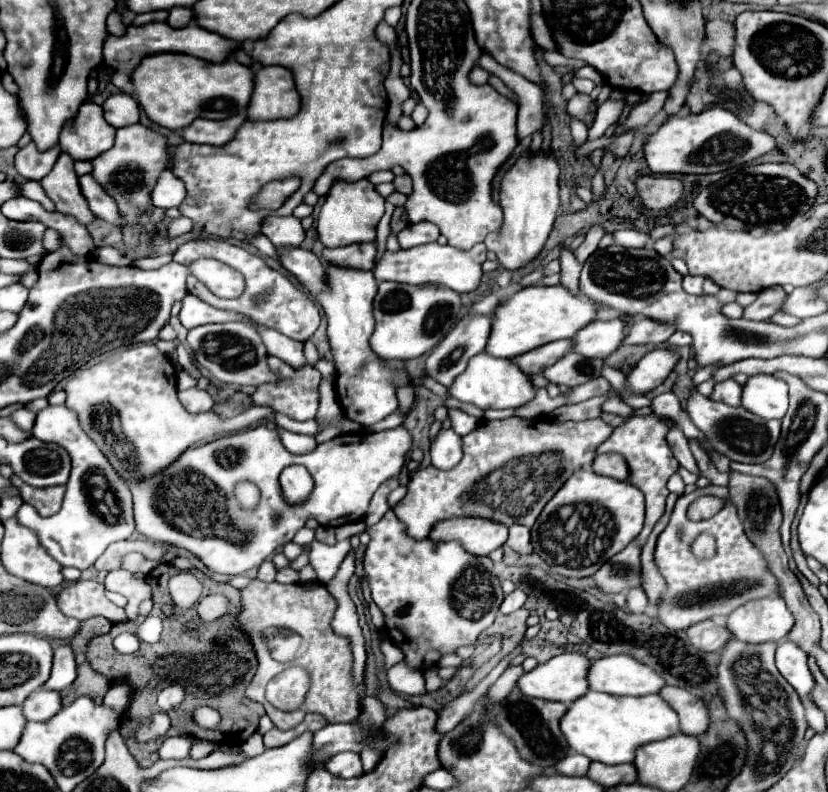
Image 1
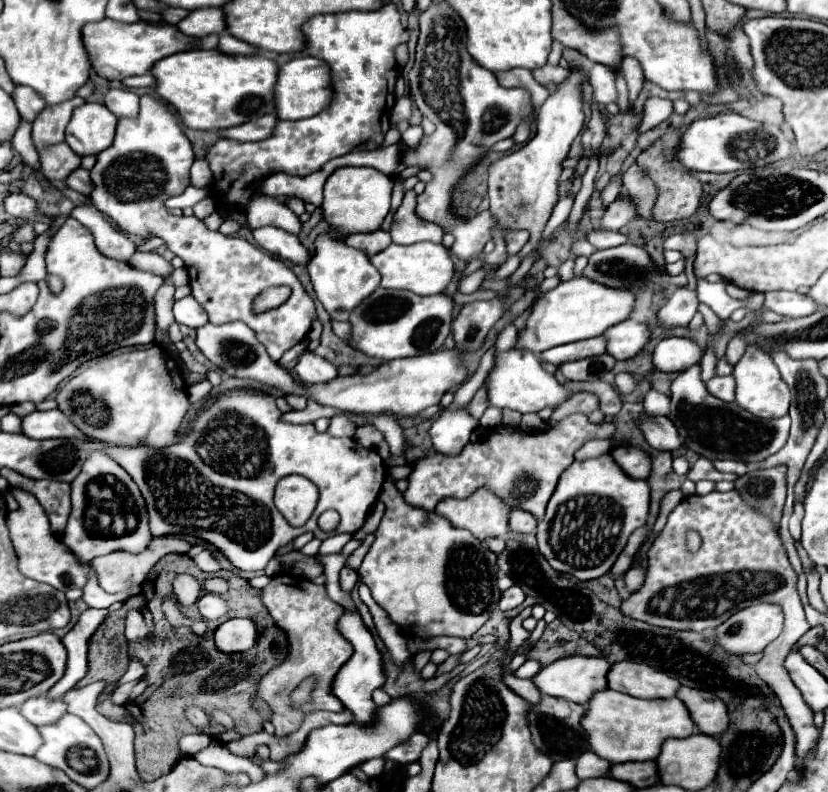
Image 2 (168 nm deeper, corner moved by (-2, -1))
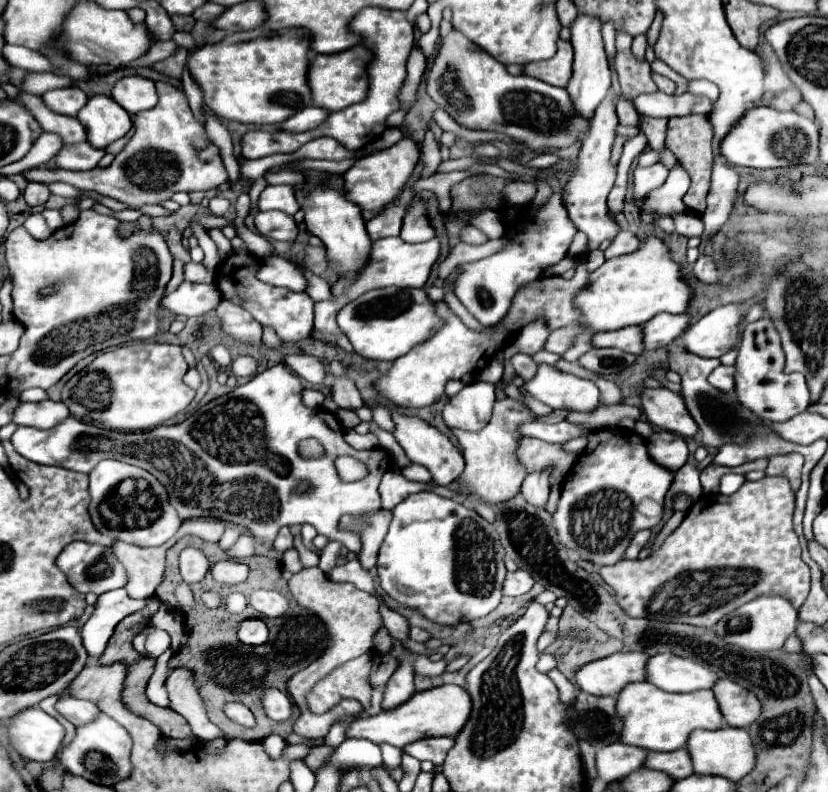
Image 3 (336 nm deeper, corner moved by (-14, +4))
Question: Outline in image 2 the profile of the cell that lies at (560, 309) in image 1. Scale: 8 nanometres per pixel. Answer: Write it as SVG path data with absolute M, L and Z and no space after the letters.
M586 277L562 281L532 305L532 313L526 327L518 333L514 349L532 349L532 353L542 353L556 345L580 341L582 337L598 337L604 329L628 319L632 307L634 295L626 289L610 289L596 281L588 281Z

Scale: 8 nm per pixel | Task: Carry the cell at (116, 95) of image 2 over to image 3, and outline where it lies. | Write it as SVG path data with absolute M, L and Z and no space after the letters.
M138 74L120 78L112 88L112 98L130 114L150 110L158 102L154 82Z

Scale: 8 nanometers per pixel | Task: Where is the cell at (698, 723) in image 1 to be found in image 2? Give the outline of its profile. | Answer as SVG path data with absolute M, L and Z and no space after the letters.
M680 687L676 697L680 697L690 709L690 717L700 733L718 735L728 727L728 709L714 693L694 687Z

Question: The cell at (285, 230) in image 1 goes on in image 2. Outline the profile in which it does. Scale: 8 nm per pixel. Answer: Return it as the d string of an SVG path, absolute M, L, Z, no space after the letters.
M266 195L254 197L250 201L246 217L248 217L248 225L252 229L272 225L272 227L284 229L292 235L298 235L302 231L300 219L286 205L280 205L278 201L274 201L272 197L266 197Z

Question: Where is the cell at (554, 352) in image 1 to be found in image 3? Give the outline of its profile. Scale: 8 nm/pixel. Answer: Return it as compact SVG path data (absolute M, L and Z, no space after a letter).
M628 326L612 332L600 332L594 336L594 346L596 348L620 348L630 354L642 354L644 344L642 344L642 326Z

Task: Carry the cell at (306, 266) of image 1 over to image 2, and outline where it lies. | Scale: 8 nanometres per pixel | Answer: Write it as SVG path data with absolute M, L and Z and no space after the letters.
M262 227L252 231L252 235L262 249L266 249L282 261L290 261L294 265L308 265L312 257L296 235L290 235L278 227Z

